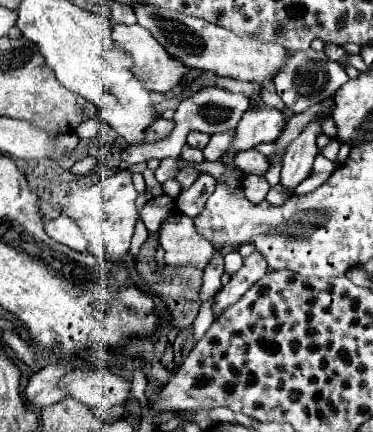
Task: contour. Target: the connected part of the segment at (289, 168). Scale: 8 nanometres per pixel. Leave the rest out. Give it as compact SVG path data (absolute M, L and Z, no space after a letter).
M321 119L307 125L307 129L287 147L285 163L281 161L281 185L287 191L295 191L295 187L311 173L313 159L317 157L319 149L315 145L317 135L321 133Z

